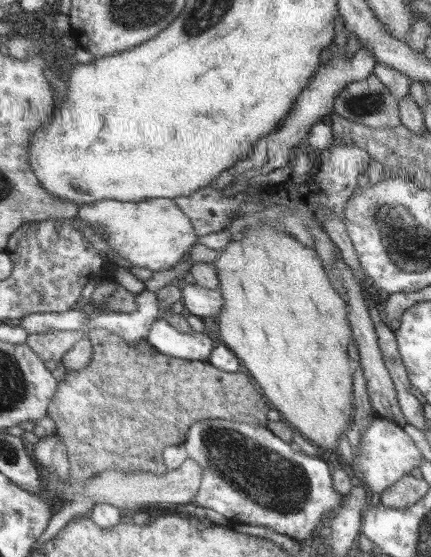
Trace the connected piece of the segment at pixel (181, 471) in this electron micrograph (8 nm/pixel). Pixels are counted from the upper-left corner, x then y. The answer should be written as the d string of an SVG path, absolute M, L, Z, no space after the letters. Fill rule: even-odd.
M187 458L181 467L168 470L165 474L157 475L151 472L114 472L108 471L85 481L87 490L84 493L86 497L91 497L95 504L106 503L125 509L125 507L139 507L139 505L154 505L157 503L192 503L195 495L201 486L201 472L197 461Z

